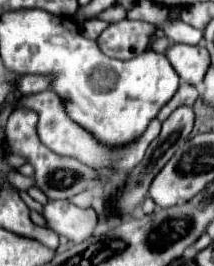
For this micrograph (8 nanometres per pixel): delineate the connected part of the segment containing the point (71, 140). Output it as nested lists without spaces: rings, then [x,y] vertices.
[[[46,90],[33,95],[21,96],[17,108],[31,108],[38,114],[37,134],[39,140],[49,150],[53,150],[55,154],[61,154],[61,156],[75,158],[91,168],[109,166],[107,162],[113,162],[113,166],[119,166],[121,162],[125,162],[125,170],[133,170],[143,160],[147,146],[159,136],[159,130],[161,130],[161,122],[153,120],[149,124],[149,130],[141,136],[141,142],[137,142],[137,146],[131,146],[129,150],[125,150],[125,154],[105,154],[105,150],[101,150],[101,146],[97,146],[97,142],[93,142],[93,138],[89,138],[89,134],[85,134],[85,130],[81,130],[81,126],[77,126],[75,122],[69,122],[69,118],[65,118],[65,106],[61,106],[61,98],[54,91]]]

